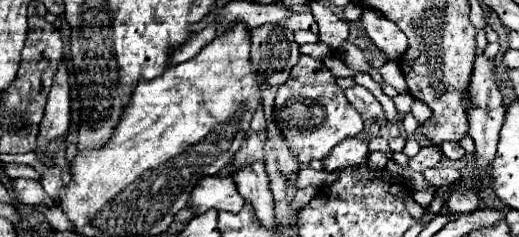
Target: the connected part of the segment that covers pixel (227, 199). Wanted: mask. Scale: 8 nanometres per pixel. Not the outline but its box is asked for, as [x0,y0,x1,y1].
[188,177,242,213]

